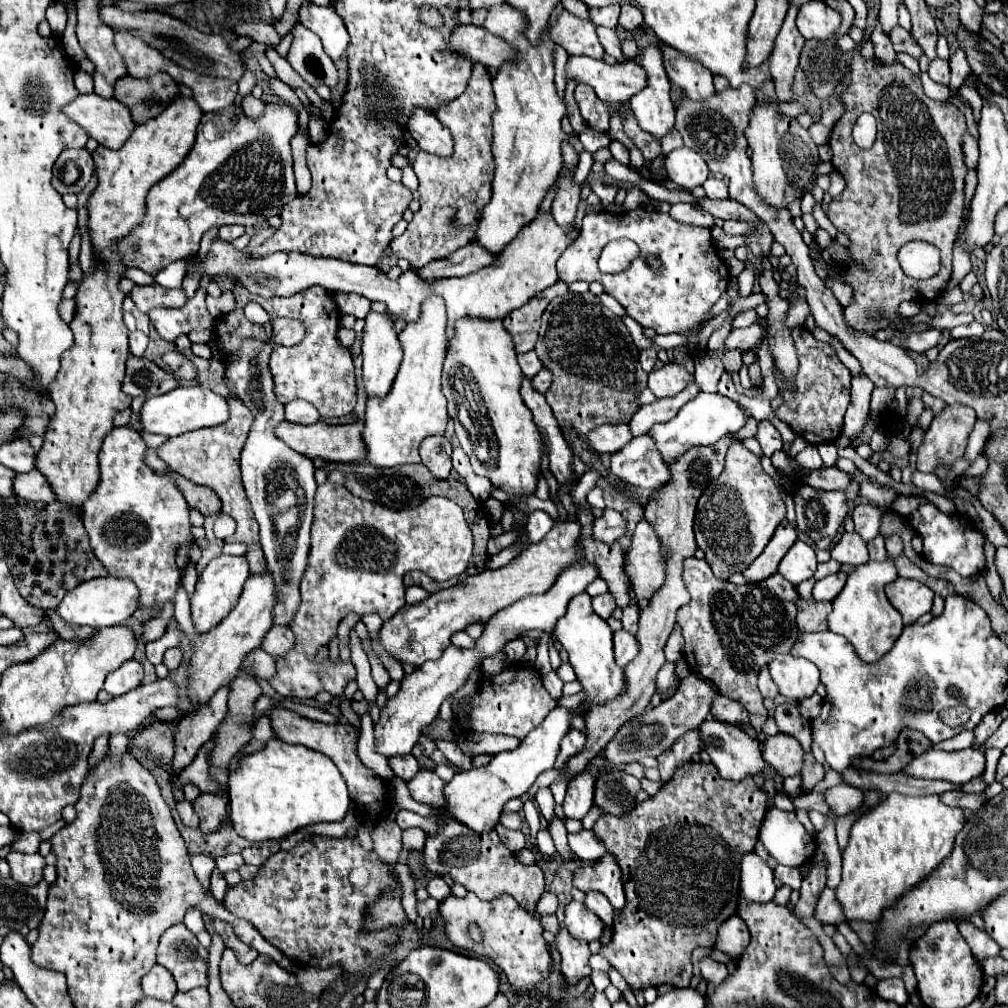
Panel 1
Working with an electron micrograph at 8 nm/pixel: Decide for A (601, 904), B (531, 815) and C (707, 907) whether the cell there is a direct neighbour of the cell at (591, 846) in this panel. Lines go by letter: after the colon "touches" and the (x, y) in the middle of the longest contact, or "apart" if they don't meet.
A: apart
B: apart
C: touches (600, 838)

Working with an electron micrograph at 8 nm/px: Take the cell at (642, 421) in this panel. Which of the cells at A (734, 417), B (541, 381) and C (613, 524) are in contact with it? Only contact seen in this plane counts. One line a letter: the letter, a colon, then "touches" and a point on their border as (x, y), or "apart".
A: touches (673, 416)
B: apart
C: apart

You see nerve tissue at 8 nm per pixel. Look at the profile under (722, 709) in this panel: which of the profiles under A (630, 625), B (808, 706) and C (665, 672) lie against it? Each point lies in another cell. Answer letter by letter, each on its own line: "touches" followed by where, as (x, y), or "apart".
A: apart
B: apart
C: apart

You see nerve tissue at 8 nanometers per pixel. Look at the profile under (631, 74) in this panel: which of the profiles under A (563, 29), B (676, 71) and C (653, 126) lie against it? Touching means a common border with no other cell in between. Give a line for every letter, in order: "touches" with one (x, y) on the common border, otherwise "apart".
A: touches (586, 56)
B: apart
C: touches (644, 87)

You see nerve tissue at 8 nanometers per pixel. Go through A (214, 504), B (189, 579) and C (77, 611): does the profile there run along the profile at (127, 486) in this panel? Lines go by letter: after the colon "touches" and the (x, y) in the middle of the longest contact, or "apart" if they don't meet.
A: touches (181, 492)
B: touches (183, 570)
C: touches (134, 584)

